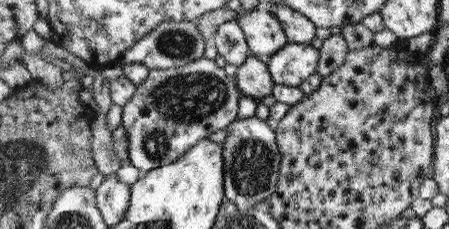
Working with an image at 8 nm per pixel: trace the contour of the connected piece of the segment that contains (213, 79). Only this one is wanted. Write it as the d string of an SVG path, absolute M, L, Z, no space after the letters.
M210 58L195 59L184 67L153 69L146 83L140 84L132 101L125 106L124 127L129 136L129 163L144 174L171 165L186 156L192 147L237 120L238 101L243 96L238 83Z

